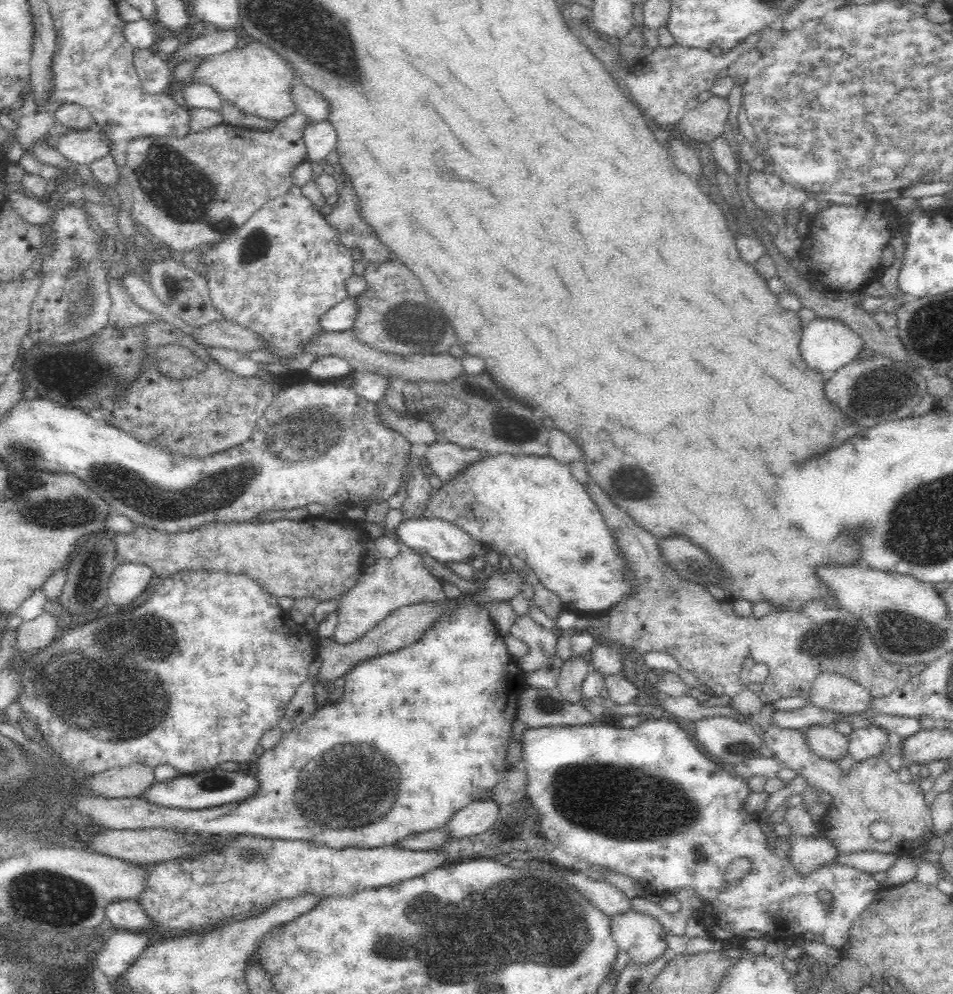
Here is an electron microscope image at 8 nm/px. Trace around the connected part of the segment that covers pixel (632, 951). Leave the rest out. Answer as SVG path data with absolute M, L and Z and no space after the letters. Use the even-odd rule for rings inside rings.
M630 909L611 919L612 936L630 958L627 966L644 968L664 955L668 944L664 939L665 926L659 918Z

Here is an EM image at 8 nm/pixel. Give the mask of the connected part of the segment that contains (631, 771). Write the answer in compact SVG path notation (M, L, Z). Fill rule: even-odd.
M667 717L648 719L647 721L642 721L634 728L624 728L618 726L618 724L600 722L600 724L596 725L558 725L527 729L521 736L521 748L523 749L521 762L527 770L529 778L526 795L532 799L533 805L538 809L544 839L548 839L552 842L552 845L558 847L568 855L579 858L580 861L587 863L588 866L599 865L602 869L614 870L620 874L625 874L639 880L643 889L646 891L646 895L664 898L677 894L679 890L692 890L692 893L701 901L698 910L701 910L702 919L706 921L706 926L710 930L730 932L726 938L744 936L745 932L756 930L762 933L767 939L791 941L793 938L799 938L805 932L812 932L812 934L818 935L821 941L830 946L830 948L841 950L842 945L847 942L850 924L854 922L854 918L858 914L875 900L879 890L883 886L883 884L879 884L874 880L872 873L862 872L857 868L840 864L838 860L822 864L820 867L810 868L810 870L801 870L798 865L794 865L791 838L779 836L774 840L774 844L772 844L766 838L766 834L764 834L760 825L765 820L764 816L746 810L746 798L753 791L749 779L740 776L738 773L730 774L722 764L714 762L714 760L711 760L711 756L704 755L704 753L700 752L696 745L694 745L694 742L690 740L688 734L677 723L668 720ZM738 859L748 860L751 863L748 876L745 876L736 888L730 888L726 892L721 892L722 879L720 878L724 876L726 866ZM820 890L832 892L834 904L831 911L824 909L824 905L822 905L821 899L818 897Z

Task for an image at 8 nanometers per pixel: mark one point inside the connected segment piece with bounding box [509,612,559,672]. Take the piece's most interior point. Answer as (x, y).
(541, 641)

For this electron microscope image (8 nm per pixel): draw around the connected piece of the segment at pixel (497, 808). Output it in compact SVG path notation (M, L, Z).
M493 797L476 800L454 814L445 828L454 838L481 834L494 826L501 810L501 805Z

